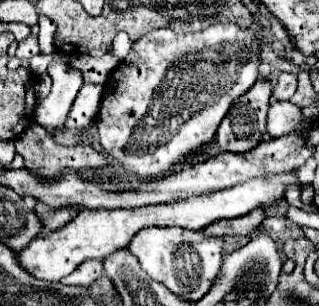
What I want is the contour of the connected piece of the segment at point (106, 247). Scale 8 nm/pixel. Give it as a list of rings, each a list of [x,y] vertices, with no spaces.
[[[296,169],[290,173],[274,175],[274,177],[254,177],[230,189],[214,191],[210,195],[188,197],[178,203],[144,205],[144,207],[134,207],[134,209],[80,209],[78,215],[70,223],[66,223],[62,229],[56,229],[54,233],[48,233],[46,237],[36,237],[34,241],[30,241],[30,245],[20,251],[20,261],[30,273],[34,273],[34,277],[42,281],[60,281],[86,259],[106,259],[110,253],[126,249],[126,245],[130,243],[130,237],[134,237],[138,229],[144,229],[150,225],[154,227],[178,225],[178,227],[202,231],[214,221],[236,219],[236,217],[248,215],[256,207],[276,205],[284,197],[284,191],[290,185],[302,187]]]

